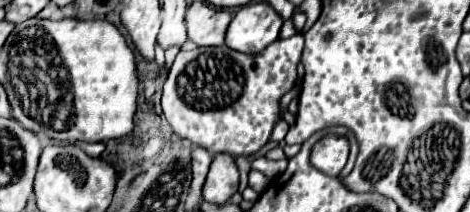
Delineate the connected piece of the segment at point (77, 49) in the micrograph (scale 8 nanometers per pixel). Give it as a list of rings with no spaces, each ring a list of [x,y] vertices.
[[[29,19],[29,25],[37,25],[37,33],[45,33],[53,45],[57,45],[57,53],[61,53],[61,63],[68,70],[71,85],[73,85],[73,121],[69,121],[69,129],[57,129],[57,137],[61,141],[109,141],[133,131],[133,115],[137,109],[137,67],[135,67],[135,53],[127,45],[125,37],[119,29],[101,19],[79,21],[79,19],[63,19],[63,21],[49,21],[49,19]]]

